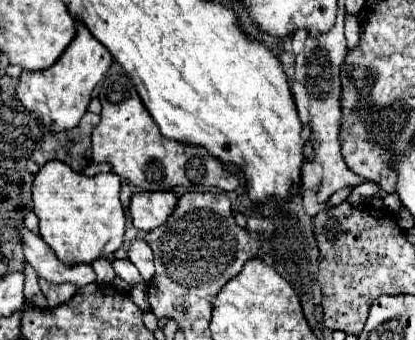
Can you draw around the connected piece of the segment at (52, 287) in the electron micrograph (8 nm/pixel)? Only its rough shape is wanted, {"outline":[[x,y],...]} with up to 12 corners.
{"outline":[[38,280],[50,308],[66,304],[76,288]]}

